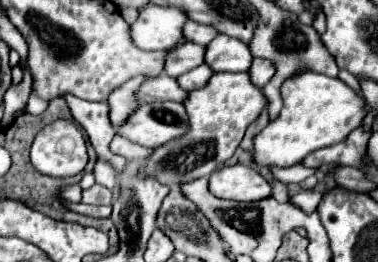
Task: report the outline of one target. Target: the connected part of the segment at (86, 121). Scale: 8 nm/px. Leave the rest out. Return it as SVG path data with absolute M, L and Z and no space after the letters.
M64 94L72 118L86 130L92 146L96 148L98 158L106 158L116 172L122 172L126 166L126 158L116 156L110 152L108 144L114 138L114 128L108 118L108 104L106 102L88 102L74 98L72 94Z

